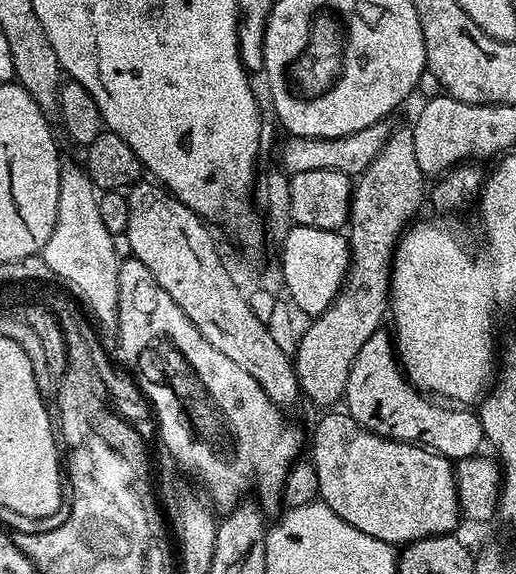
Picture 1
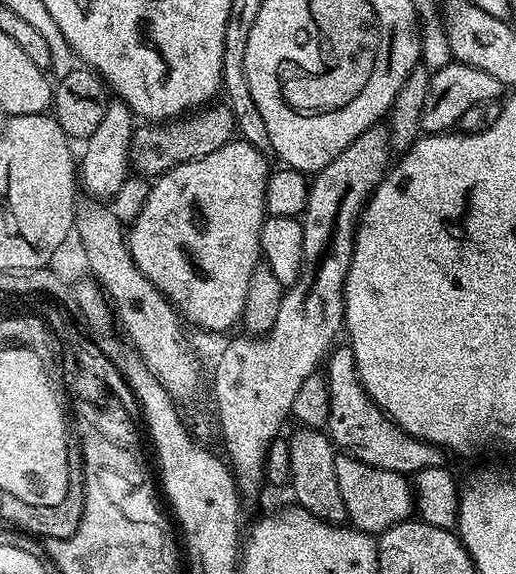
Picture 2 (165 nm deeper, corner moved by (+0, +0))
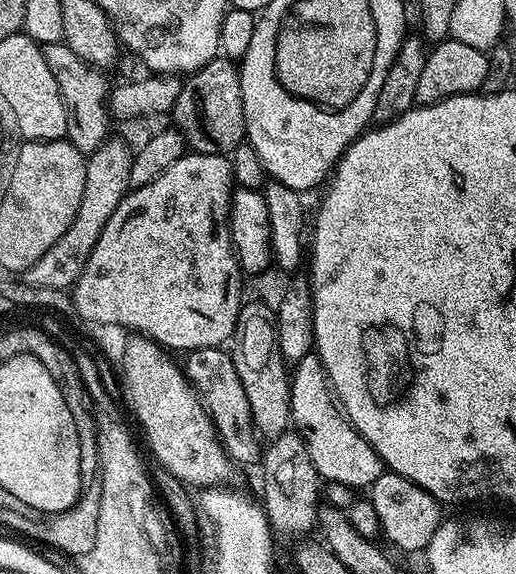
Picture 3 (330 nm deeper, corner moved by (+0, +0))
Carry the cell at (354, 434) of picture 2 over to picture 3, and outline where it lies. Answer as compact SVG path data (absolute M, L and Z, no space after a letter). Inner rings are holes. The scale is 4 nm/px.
M310 351L295 363L291 369L290 379L292 389L290 390L290 406L292 407L292 424L295 431L300 433L301 438L306 442L306 450L310 450L310 462L314 462L314 470L320 475L321 481L328 484L341 484L350 490L356 488L371 489L373 482L385 472L380 455L358 434L358 430L344 415L339 403L334 399L334 393L328 382L328 375L322 366L320 357L315 351Z

